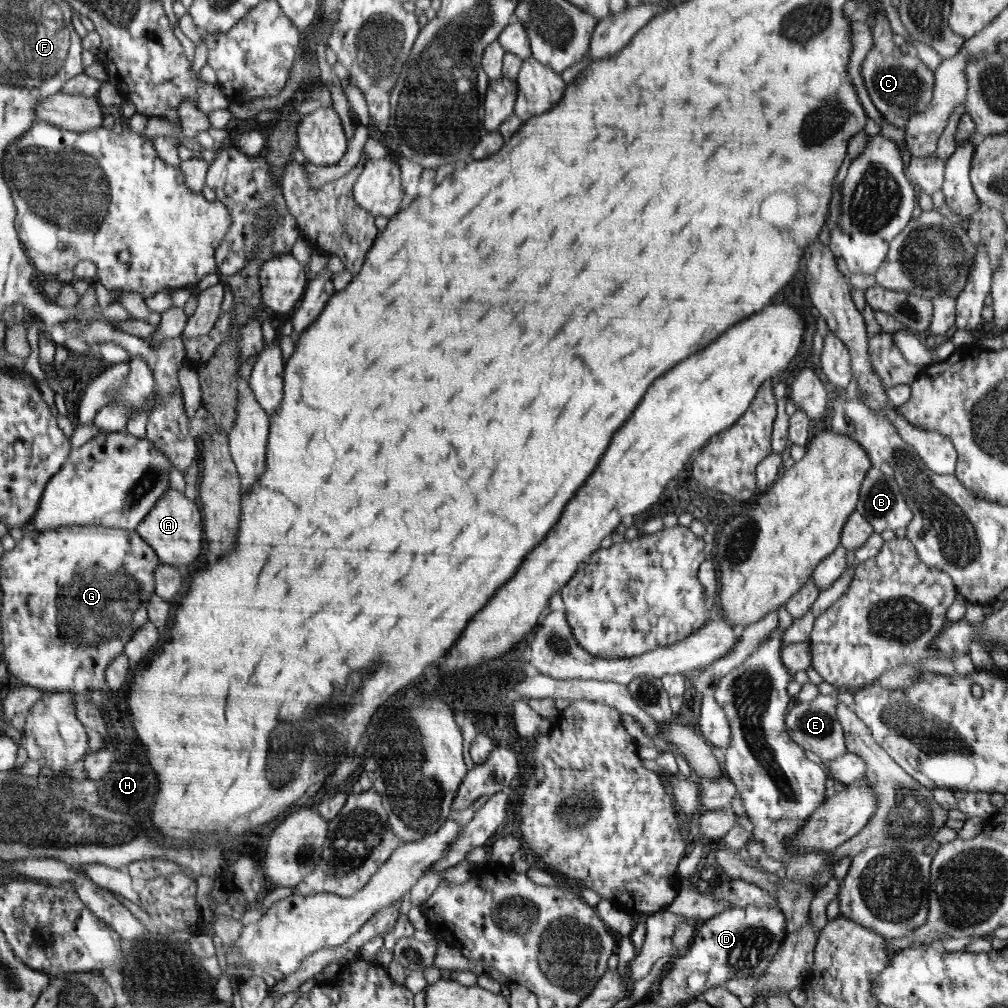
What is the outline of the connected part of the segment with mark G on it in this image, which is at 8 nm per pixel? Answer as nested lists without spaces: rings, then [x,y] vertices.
[[[74,525],[46,531],[26,531],[15,547],[6,551],[6,556],[2,556],[1,588],[6,588],[6,600],[2,600],[1,624],[6,624],[6,636],[2,636],[2,640],[6,640],[5,658],[8,674],[12,675],[15,681],[21,682],[21,686],[39,688],[49,694],[85,694],[94,690],[101,690],[104,694],[110,688],[106,683],[105,670],[114,662],[115,656],[125,651],[126,643],[133,638],[133,634],[149,620],[147,604],[149,598],[155,594],[156,570],[161,564],[153,547],[136,531],[106,528],[102,525]]]

